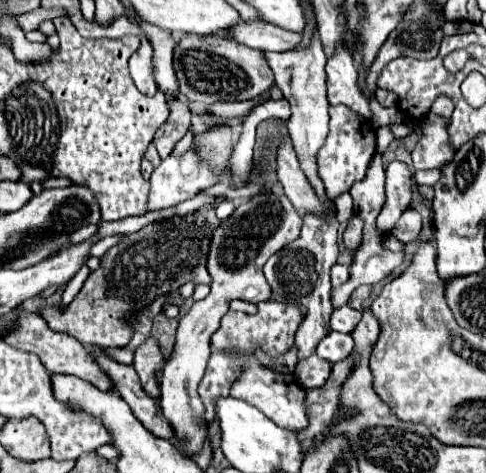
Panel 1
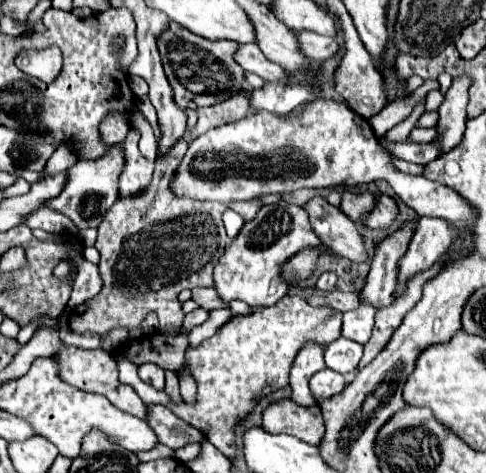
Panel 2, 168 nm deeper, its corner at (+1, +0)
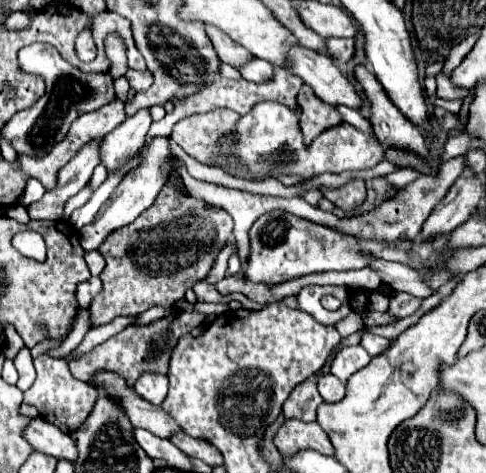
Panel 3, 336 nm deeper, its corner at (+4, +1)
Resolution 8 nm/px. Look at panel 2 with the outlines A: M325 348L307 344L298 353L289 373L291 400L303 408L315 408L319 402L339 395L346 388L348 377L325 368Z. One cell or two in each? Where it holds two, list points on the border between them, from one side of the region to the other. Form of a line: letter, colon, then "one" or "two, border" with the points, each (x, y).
A: two, border (324, 368), (322, 367), (318, 370), (308, 381), (308, 386), (318, 402)

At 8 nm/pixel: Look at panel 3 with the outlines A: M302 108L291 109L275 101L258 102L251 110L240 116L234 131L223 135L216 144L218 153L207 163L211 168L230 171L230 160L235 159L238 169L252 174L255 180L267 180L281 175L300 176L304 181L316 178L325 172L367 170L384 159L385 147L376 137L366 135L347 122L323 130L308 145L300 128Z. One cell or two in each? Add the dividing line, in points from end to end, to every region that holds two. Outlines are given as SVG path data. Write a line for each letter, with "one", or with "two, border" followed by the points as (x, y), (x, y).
A: one

